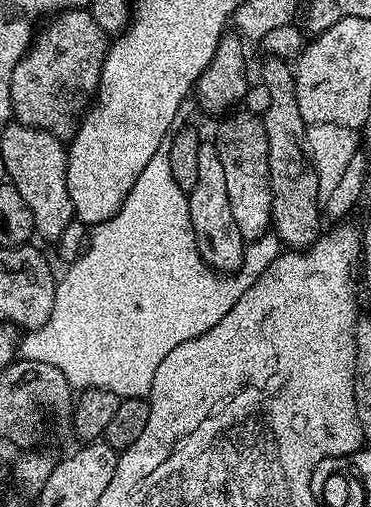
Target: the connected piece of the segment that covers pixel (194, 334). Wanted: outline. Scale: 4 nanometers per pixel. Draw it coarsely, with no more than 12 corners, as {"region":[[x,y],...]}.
{"region":[[167,156],[92,225],[20,339],[74,390],[148,397],[281,255],[199,254]]}

